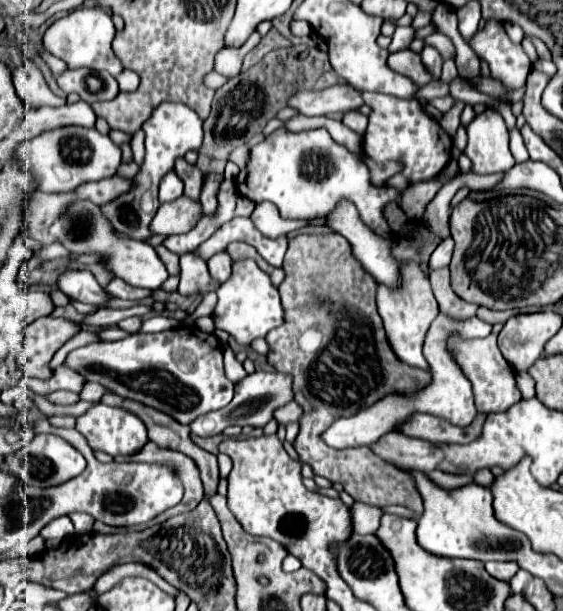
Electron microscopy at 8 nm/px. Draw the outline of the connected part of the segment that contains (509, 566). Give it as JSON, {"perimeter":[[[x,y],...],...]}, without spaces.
{"perimeter":[[[489,561],[485,563],[485,569],[491,577],[499,579],[499,581],[509,581],[517,571],[519,571],[519,565],[509,561],[509,563],[497,563],[497,561]]]}

